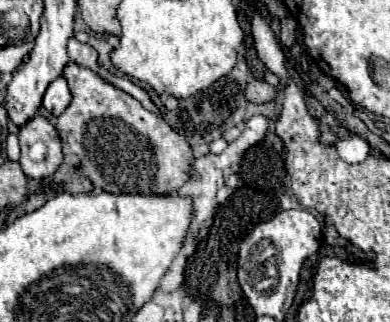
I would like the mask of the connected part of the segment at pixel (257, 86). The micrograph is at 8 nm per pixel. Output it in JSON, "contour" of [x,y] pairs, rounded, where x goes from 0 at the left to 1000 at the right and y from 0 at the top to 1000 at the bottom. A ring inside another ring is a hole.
{"contour":[[[644,248],[628,280],[628,304],[638,317],[690,317],[710,298],[710,273],[685,261],[679,248]]]}

